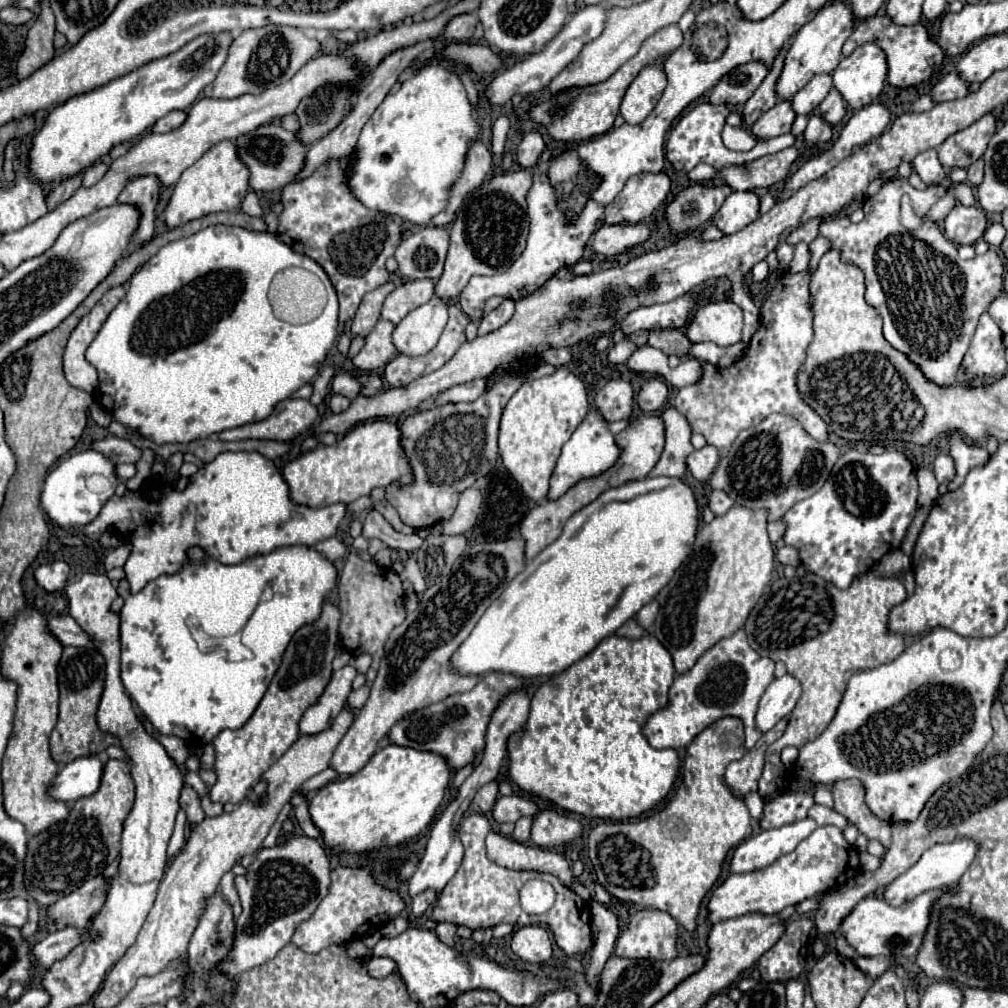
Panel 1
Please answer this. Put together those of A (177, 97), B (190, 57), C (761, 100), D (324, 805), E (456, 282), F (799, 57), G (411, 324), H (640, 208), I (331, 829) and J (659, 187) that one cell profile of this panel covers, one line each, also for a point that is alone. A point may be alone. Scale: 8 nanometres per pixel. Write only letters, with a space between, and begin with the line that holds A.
A B
C
D I
E
F
G
H J

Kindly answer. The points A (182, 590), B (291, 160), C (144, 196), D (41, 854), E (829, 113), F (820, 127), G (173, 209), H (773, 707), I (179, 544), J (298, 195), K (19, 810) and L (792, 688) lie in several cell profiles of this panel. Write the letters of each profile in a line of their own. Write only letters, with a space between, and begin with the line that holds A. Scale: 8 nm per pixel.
A
B
C
D
E
F
G
H L
I
J
K

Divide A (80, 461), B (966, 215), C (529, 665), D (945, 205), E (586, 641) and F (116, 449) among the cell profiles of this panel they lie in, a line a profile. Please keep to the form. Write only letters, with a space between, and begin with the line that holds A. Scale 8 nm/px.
A
B
C E
D
F

